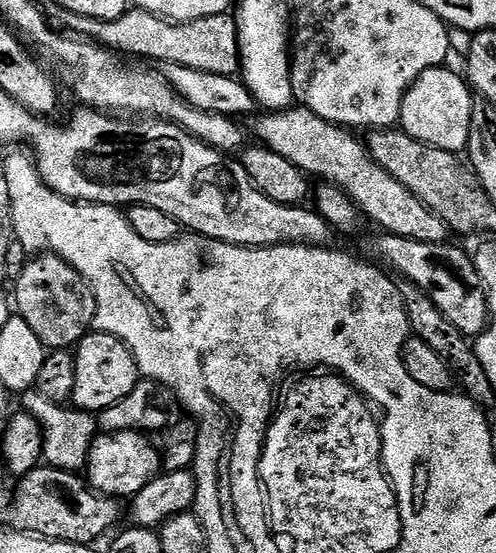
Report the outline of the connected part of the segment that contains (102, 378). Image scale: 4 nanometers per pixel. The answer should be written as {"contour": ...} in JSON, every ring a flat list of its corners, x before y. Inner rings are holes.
{"contour":[[92,330,74,349,77,366,77,386,73,386,70,403,81,412,98,414,109,406,121,402,138,386,141,379,133,354,113,334]]}

